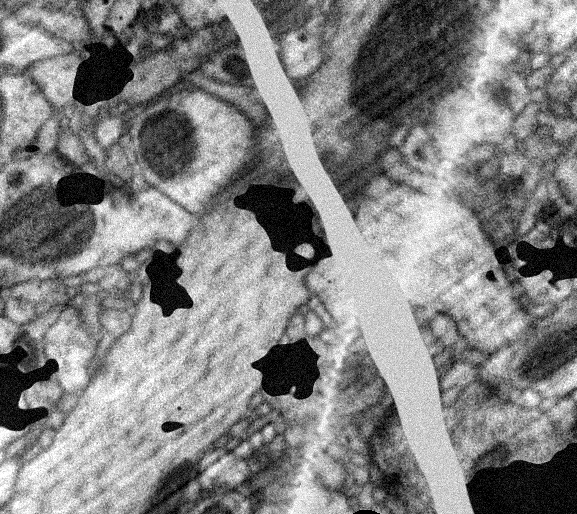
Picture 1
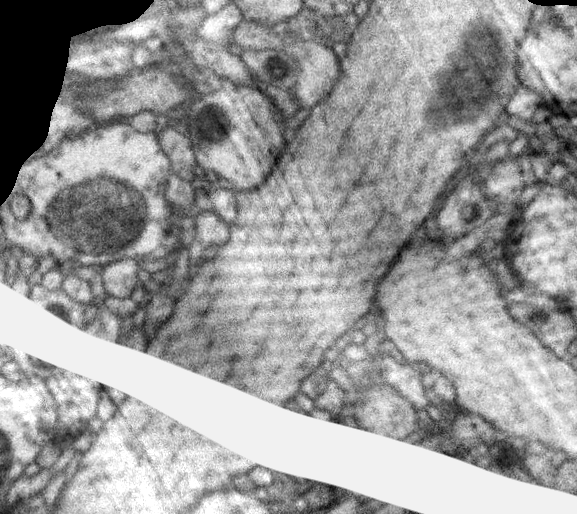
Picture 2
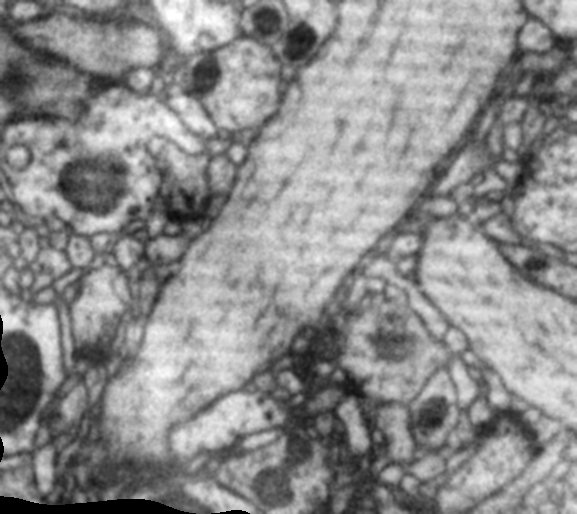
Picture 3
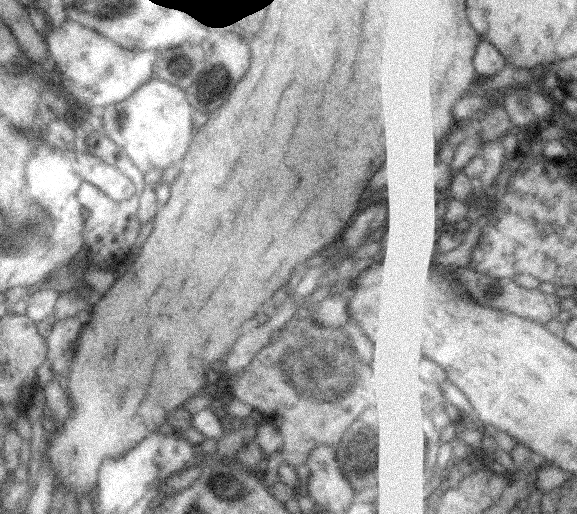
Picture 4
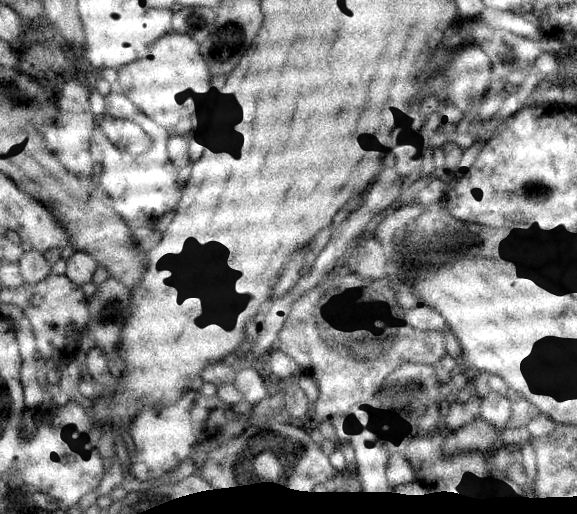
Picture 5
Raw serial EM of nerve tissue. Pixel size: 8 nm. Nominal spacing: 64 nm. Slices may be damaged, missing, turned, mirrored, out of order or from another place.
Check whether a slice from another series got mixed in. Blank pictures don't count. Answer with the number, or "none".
none

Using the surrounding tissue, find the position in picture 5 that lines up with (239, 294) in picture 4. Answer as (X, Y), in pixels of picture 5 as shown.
(279, 249)

